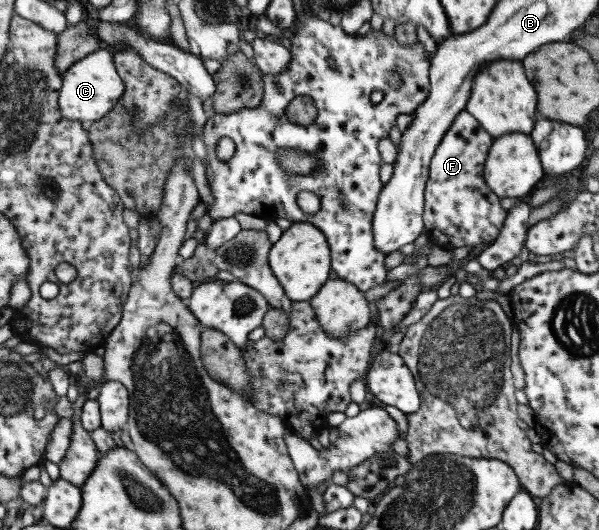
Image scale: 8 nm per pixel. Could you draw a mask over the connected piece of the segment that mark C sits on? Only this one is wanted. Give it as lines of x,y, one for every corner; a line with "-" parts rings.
100,47
93,53
78,59
62,74
62,84
58,89
57,107
60,114
67,119
77,120
85,125
96,122
116,104
123,93
124,85
117,75
112,51

